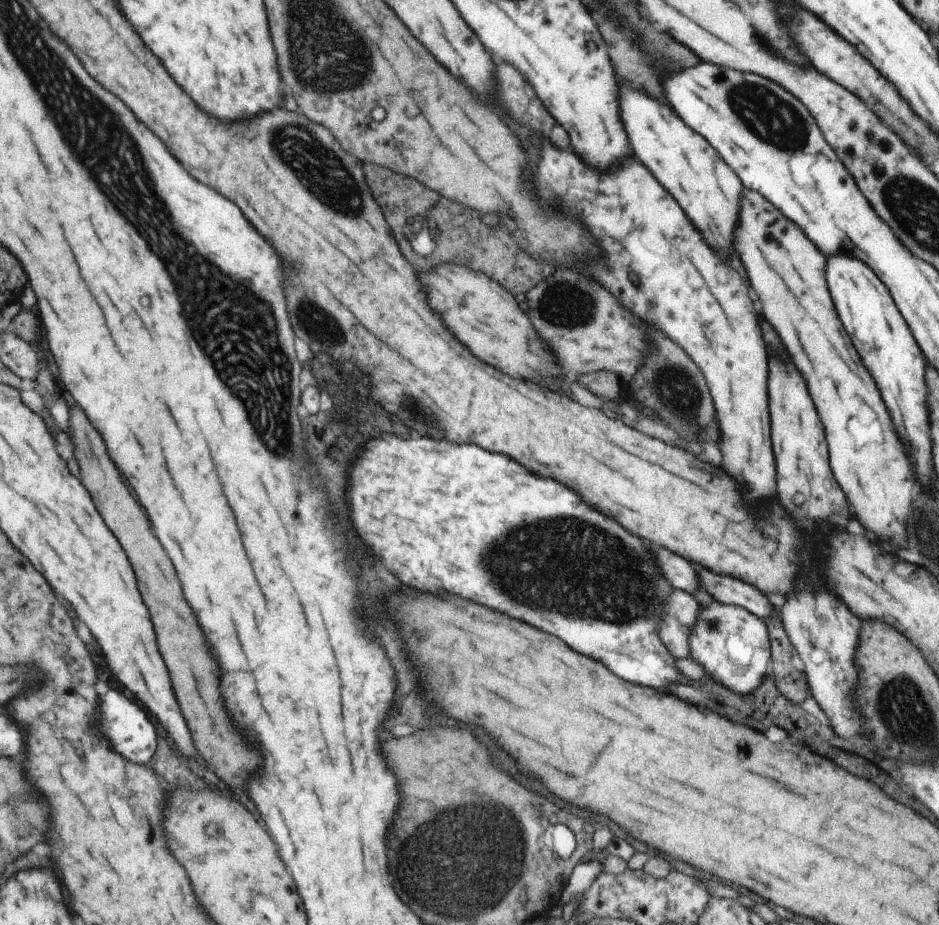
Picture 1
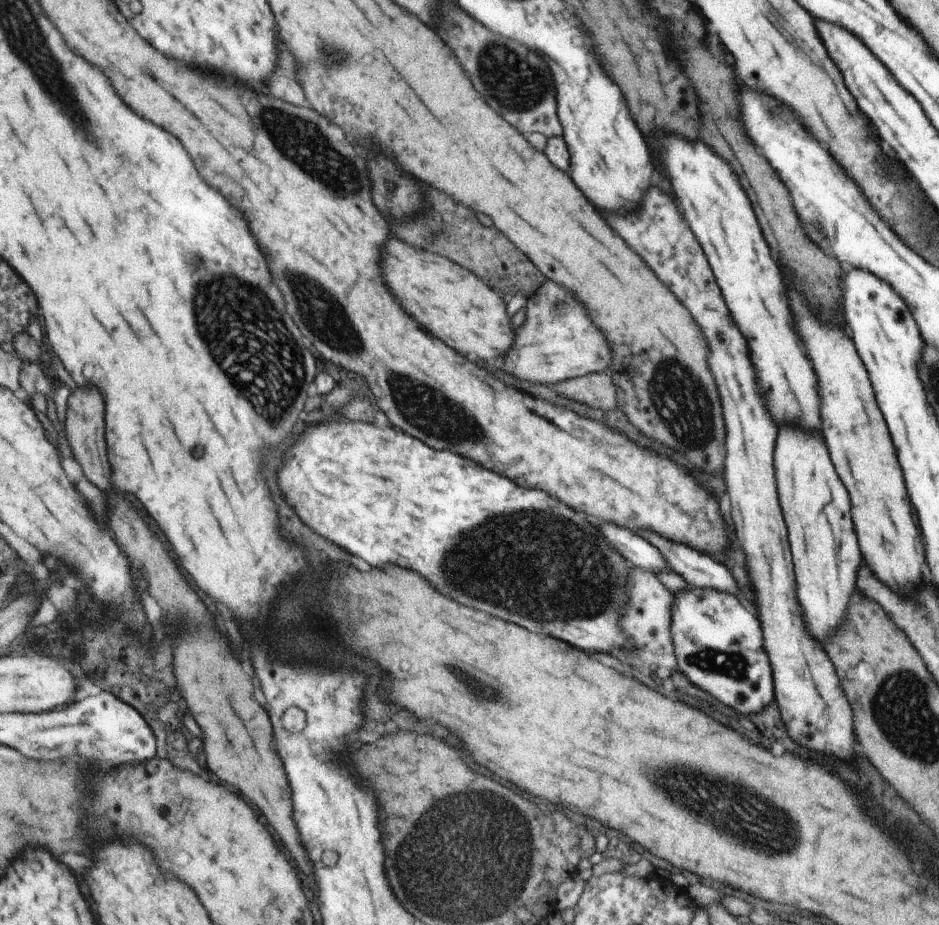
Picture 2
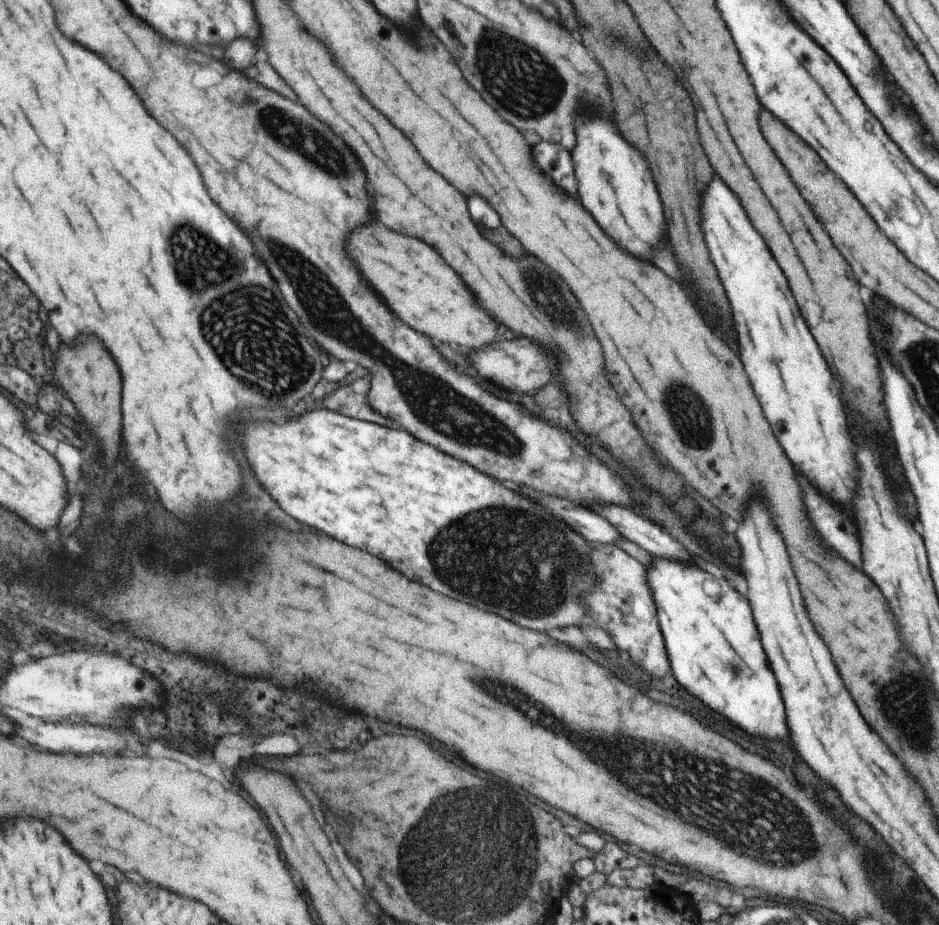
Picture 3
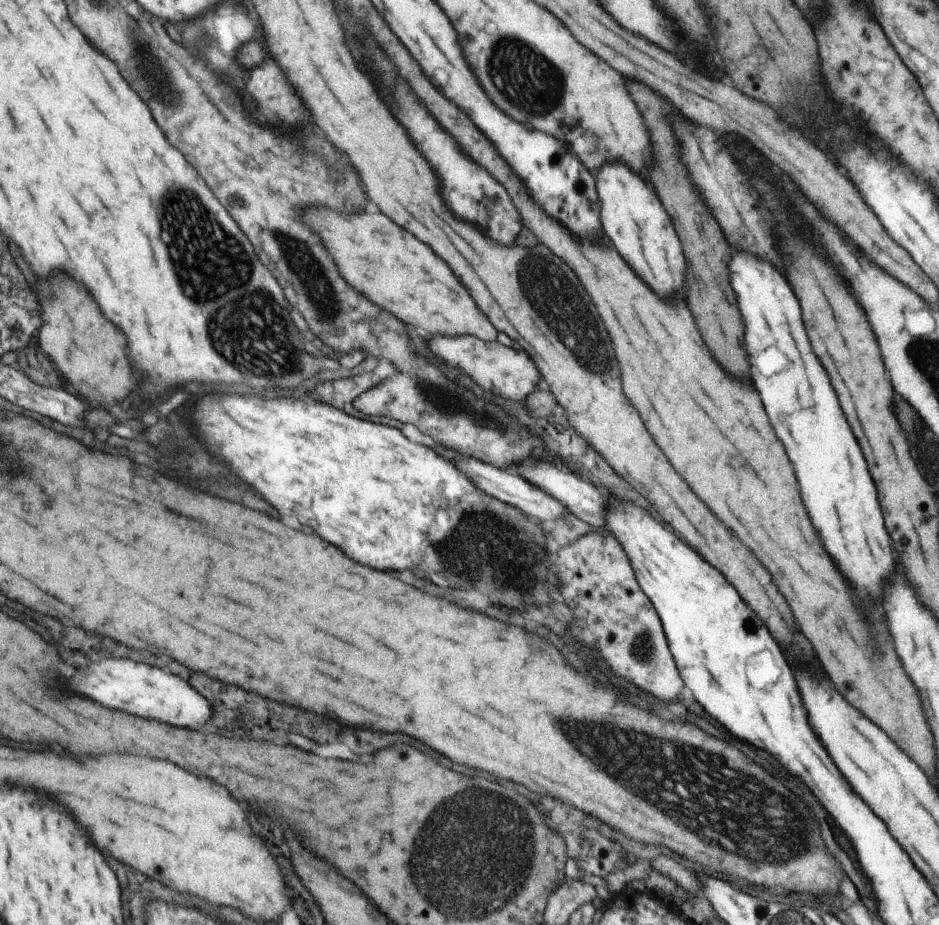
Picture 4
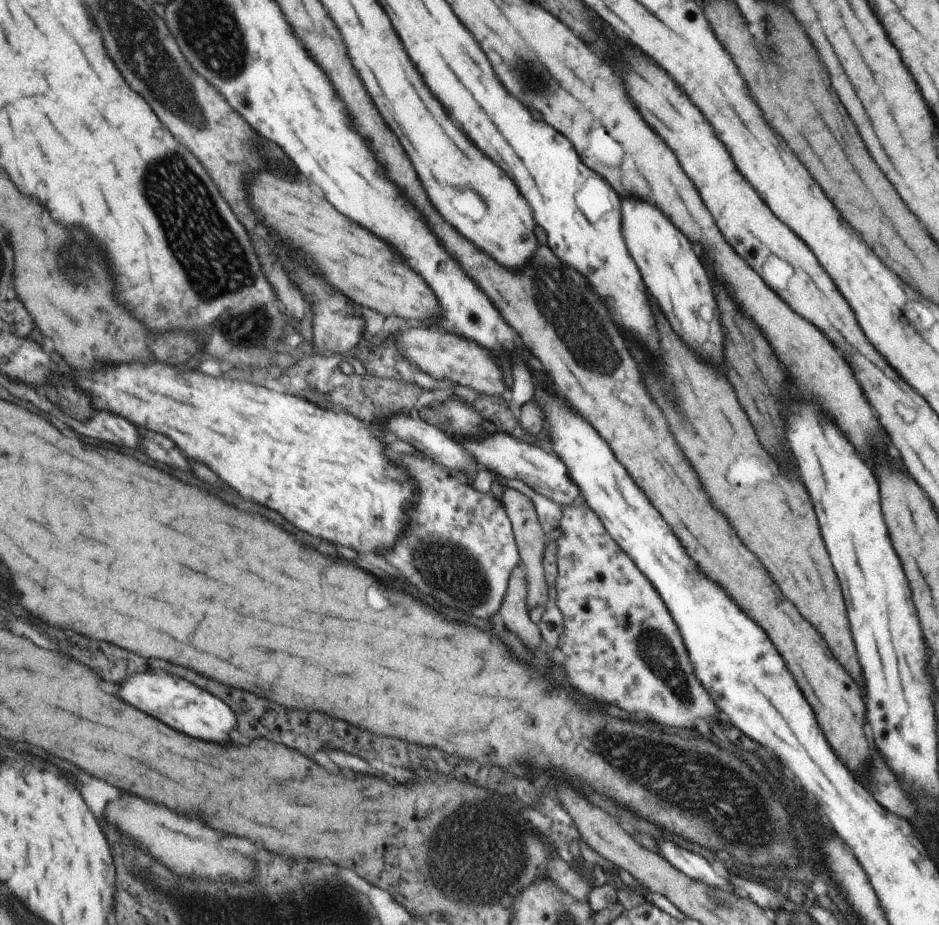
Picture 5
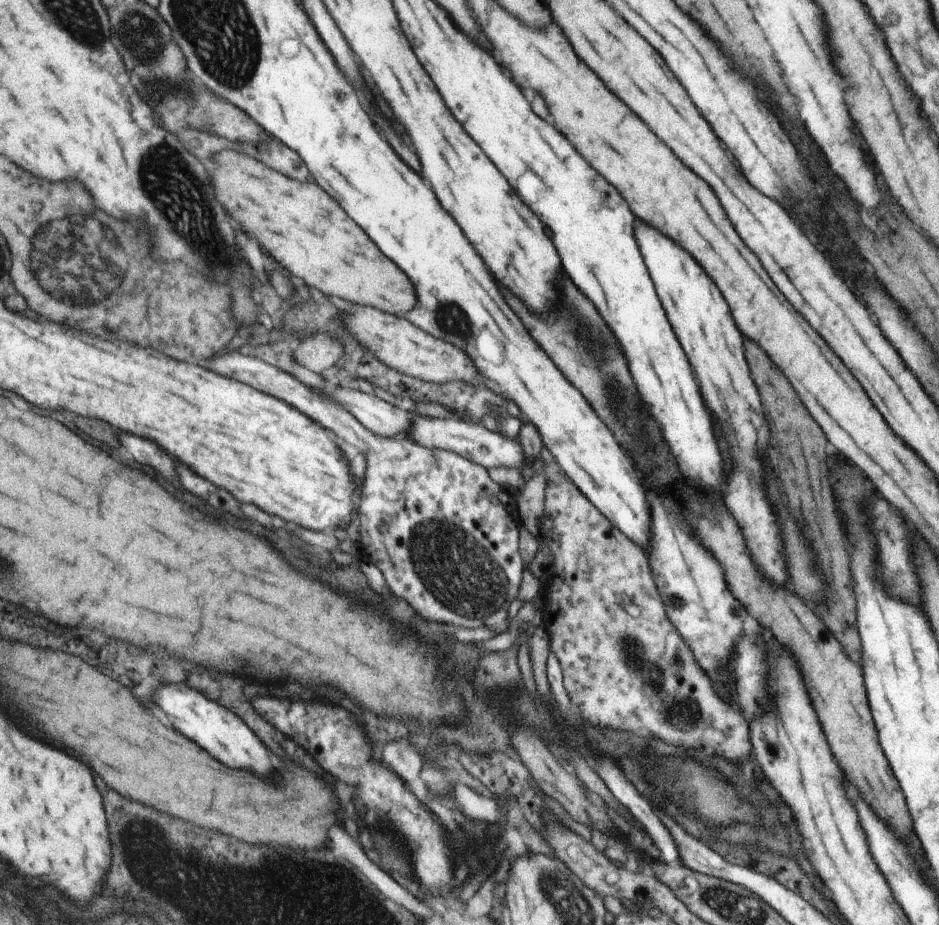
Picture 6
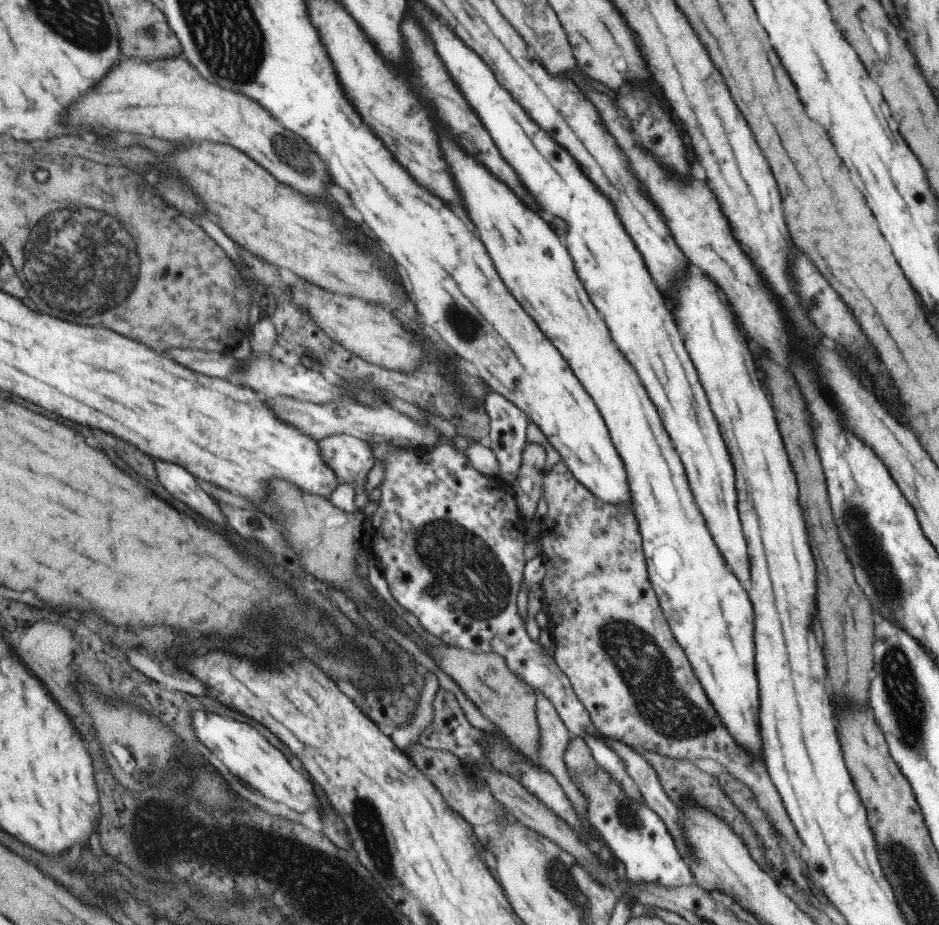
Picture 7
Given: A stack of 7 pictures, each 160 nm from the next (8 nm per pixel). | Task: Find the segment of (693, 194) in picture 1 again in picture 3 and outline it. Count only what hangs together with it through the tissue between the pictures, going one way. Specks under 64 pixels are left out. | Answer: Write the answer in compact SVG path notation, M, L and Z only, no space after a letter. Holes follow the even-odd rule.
M711 180L703 194L703 232L707 232L711 260L715 260L719 280L727 288L727 300L731 300L743 368L755 384L755 396L763 400L763 416L767 416L771 432L779 436L779 444L795 460L795 468L811 484L819 484L827 496L835 496L853 520L851 500L857 486L857 464L839 400L839 382L829 374L765 242L749 224L737 198L733 200L731 190L719 180Z

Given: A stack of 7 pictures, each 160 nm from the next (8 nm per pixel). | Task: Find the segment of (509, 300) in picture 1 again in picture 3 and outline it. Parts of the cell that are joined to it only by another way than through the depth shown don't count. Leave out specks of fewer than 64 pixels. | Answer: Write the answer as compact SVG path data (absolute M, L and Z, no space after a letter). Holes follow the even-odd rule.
M375 222L351 236L347 252L351 252L351 258L355 256L367 282L375 284L375 292L379 292L379 296L383 296L383 300L387 300L387 304L391 304L415 332L469 350L479 348L483 342L499 340L499 322L493 322L479 308L459 276L421 240L397 232L393 234L383 224Z

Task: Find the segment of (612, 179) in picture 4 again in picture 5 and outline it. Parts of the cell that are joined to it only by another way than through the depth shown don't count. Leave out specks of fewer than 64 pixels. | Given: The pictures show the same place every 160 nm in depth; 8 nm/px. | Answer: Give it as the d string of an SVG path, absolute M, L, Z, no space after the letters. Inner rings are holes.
M623 200L621 204L623 216L623 236L627 236L627 248L631 248L631 256L635 256L635 264L639 264L639 272L643 272L643 284L655 298L659 310L667 320L671 320L671 328L699 352L699 356L707 358L709 364L723 364L723 330L719 324L719 312L713 298L711 282L707 278L705 268L691 252L689 240L671 226L671 222L651 204L639 200Z

